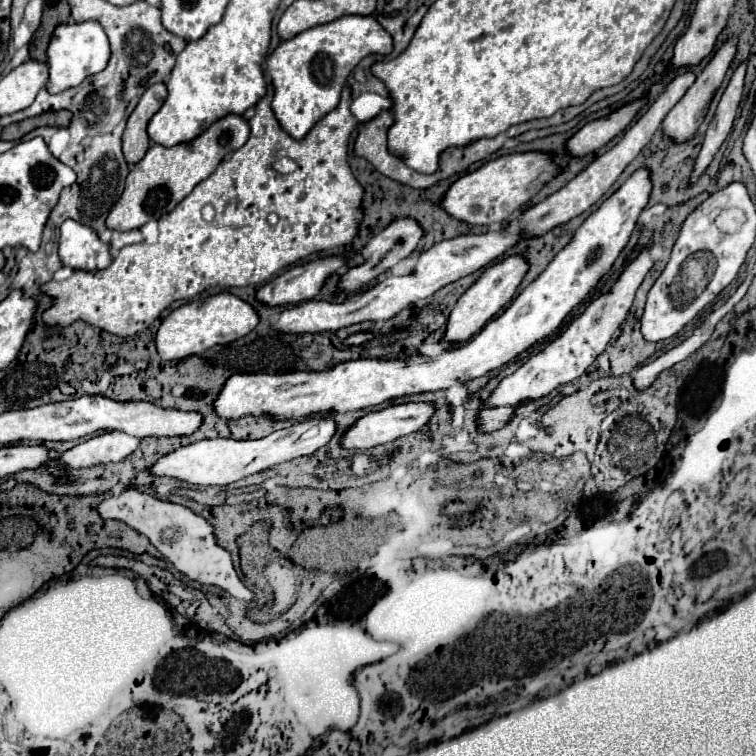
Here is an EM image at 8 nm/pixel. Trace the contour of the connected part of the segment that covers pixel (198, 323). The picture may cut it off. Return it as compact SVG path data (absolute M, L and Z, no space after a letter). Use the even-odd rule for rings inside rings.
M218 293L208 299L198 299L190 301L178 309L174 309L160 325L158 335L156 335L156 347L162 359L166 361L178 361L196 353L202 353L214 345L226 345L232 343L244 335L248 335L256 325L260 317L256 309L236 297L234 293Z

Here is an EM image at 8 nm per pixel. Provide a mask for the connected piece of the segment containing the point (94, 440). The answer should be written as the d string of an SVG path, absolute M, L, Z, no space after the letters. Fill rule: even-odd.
M108 431L78 443L74 449L62 453L62 461L72 469L118 463L132 455L140 445L138 437L126 435L124 431Z

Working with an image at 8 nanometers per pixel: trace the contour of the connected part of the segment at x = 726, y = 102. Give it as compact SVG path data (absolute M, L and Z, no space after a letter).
M742 63L742 65L734 71L734 75L732 75L732 79L730 79L730 83L728 83L728 87L726 87L726 91L724 91L720 103L718 103L718 109L716 109L716 113L714 113L714 119L712 119L712 123L708 125L706 137L704 137L704 141L702 141L700 153L698 153L696 161L694 161L694 169L692 169L692 173L690 173L688 185L694 185L694 183L698 181L698 177L708 169L708 165L710 165L710 161L714 159L714 155L718 153L720 145L722 145L724 139L728 137L728 133L730 133L730 129L732 129L732 125L734 125L734 119L736 119L736 111L738 111L740 99L742 99L744 73L746 73L746 63Z

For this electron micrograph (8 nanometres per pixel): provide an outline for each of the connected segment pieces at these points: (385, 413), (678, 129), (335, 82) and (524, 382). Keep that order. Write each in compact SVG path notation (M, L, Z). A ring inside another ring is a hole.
M402 403L402 405L392 405L392 407L376 411L376 413L368 413L352 429L348 429L342 435L342 445L346 449L362 449L362 451L366 451L366 449L372 449L376 445L390 443L390 441L394 441L398 437L404 437L404 435L410 435L412 431L422 429L430 421L434 411L436 411L434 403Z
M730 37L730 39L726 39L724 43L722 43L722 47L714 53L714 57L708 61L708 65L700 71L700 75L696 77L696 81L694 81L694 85L686 91L686 95L672 107L672 111L666 115L666 119L664 119L664 123L662 123L662 127L664 127L664 135L668 135L670 139L674 139L676 143L684 143L684 141L688 141L696 131L698 131L698 127L700 127L700 123L704 121L704 115L706 115L706 111L708 111L708 103L710 103L710 99L712 99L712 95L716 93L716 89L720 87L720 83L722 83L722 79L724 79L724 75L726 75L726 71L728 71L728 67L730 67L730 61L732 61L732 57L734 57L734 53L736 53L736 43L738 43L738 37Z
M344 15L336 21L316 25L288 41L282 41L266 59L266 69L274 85L272 111L282 129L294 139L302 139L318 119L338 105L340 91L348 75L360 59L372 53L392 53L392 37L374 15Z
M642 249L640 255L624 269L624 273L614 283L610 293L594 299L586 307L586 311L576 321L572 321L560 337L556 337L540 353L530 357L518 371L504 377L498 383L498 387L490 393L490 397L486 401L482 401L480 413L476 415L476 431L478 433L492 433L492 431L502 429L514 417L514 411L516 411L518 405L542 399L542 397L550 395L556 387L560 387L564 383L570 383L570 381L578 379L582 373L586 373L586 369L606 349L614 331L622 325L624 317L628 315L628 311L632 307L636 289L640 287L642 279L648 275L652 265L654 265L654 261L652 261L648 249Z

